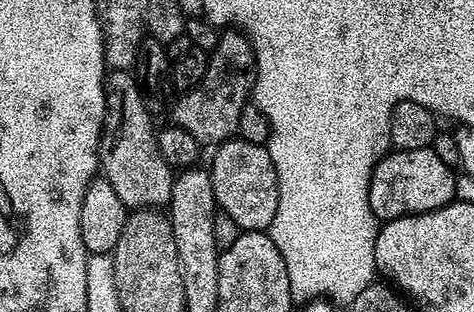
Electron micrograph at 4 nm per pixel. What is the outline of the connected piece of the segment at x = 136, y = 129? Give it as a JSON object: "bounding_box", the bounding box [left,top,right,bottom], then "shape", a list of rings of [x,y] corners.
{"bounding_box":[99,71,175,210],"shape":[[[110,71],[105,77],[105,125],[101,131],[101,151],[99,168],[103,179],[111,182],[115,194],[119,194],[119,202],[123,202],[129,210],[161,210],[168,205],[175,179],[174,169],[163,158],[157,145],[157,132],[153,128],[153,120],[149,117],[150,105],[137,86],[136,75],[132,71]]]}

